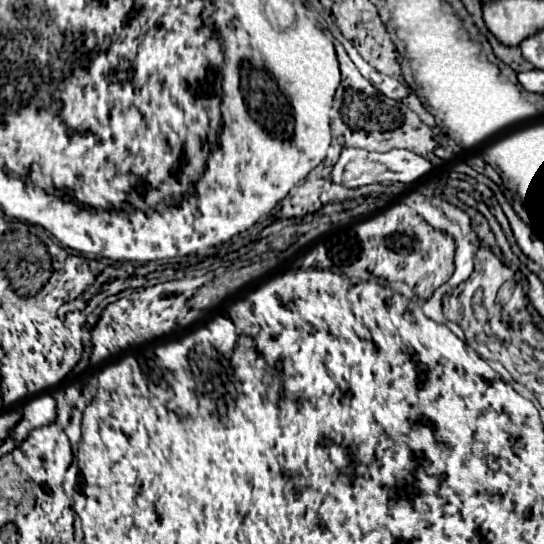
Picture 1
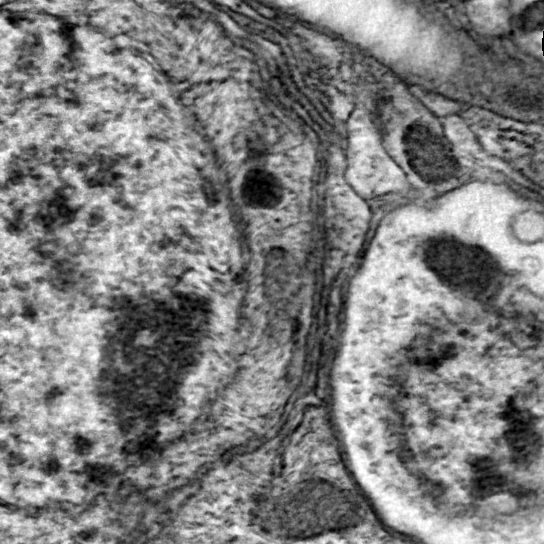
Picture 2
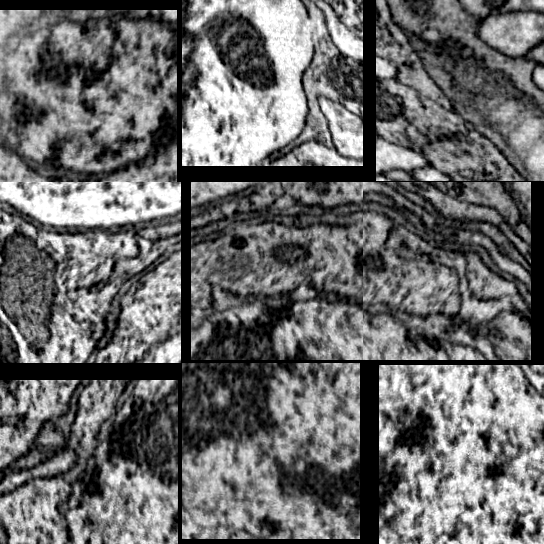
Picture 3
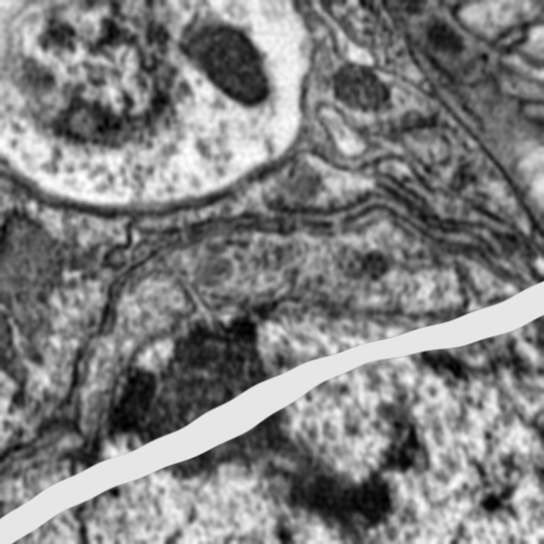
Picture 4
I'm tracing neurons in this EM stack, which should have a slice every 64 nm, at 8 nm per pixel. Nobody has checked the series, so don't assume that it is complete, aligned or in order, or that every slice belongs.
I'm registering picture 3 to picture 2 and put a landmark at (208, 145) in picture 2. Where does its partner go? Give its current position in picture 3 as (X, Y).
(394, 308)

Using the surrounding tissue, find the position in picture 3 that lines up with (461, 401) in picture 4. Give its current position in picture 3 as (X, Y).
(468, 376)

